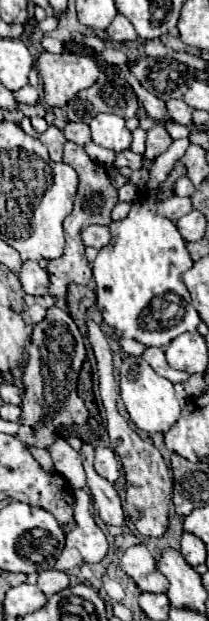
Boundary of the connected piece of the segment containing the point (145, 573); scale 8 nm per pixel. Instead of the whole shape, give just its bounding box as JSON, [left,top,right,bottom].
[121,544,169,592]

